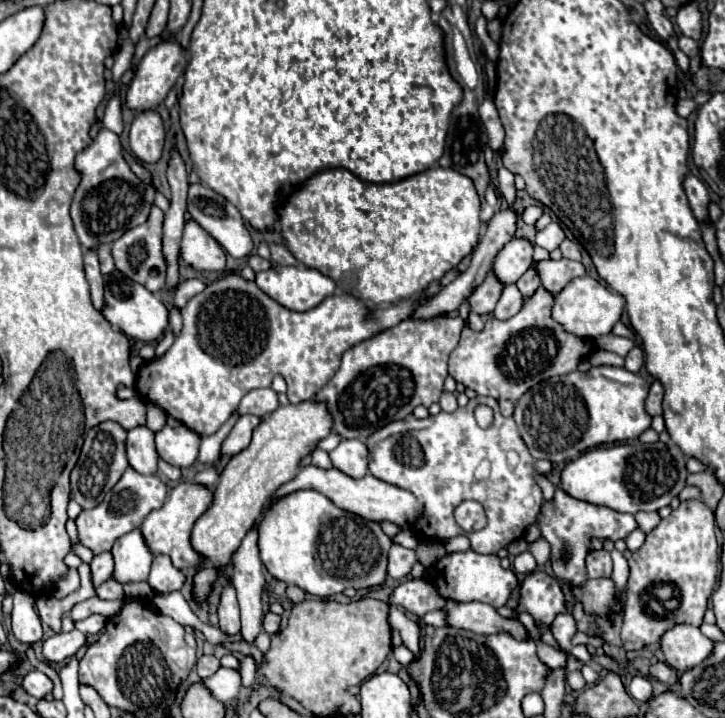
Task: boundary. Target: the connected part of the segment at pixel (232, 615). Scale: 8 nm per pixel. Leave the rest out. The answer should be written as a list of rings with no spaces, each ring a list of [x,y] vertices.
[[[225,579],[225,587],[221,591],[221,601],[219,601],[219,627],[225,633],[237,633],[241,629],[239,603],[237,603],[235,587],[233,587],[231,579]]]

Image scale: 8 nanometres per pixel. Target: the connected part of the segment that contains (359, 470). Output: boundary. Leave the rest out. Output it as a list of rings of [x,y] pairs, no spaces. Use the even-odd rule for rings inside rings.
[[[341,441],[331,453],[329,453],[333,467],[343,471],[349,477],[365,477],[367,475],[367,463],[369,463],[369,451],[363,441]]]

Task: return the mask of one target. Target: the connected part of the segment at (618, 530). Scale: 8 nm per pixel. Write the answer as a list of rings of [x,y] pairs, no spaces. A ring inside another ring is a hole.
[[[561,487],[555,489],[555,495],[551,501],[545,501],[537,517],[537,523],[541,529],[541,537],[551,545],[551,569],[555,577],[571,587],[583,587],[589,581],[587,569],[585,569],[585,557],[591,551],[591,539],[617,541],[617,539],[625,539],[633,529],[637,529],[633,515],[617,513],[607,507],[579,501],[567,495]]]

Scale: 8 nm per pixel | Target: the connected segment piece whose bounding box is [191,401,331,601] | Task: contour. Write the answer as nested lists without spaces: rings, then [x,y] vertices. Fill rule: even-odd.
[[[305,401],[305,403],[299,403],[299,405],[281,405],[279,409],[275,409],[273,413],[269,413],[261,421],[261,425],[253,433],[251,445],[227,461],[225,469],[221,471],[221,479],[215,485],[213,503],[207,509],[207,513],[203,517],[199,517],[199,521],[193,527],[193,533],[191,533],[191,545],[193,545],[193,549],[197,549],[205,557],[199,573],[195,575],[193,593],[195,593],[197,601],[203,601],[207,597],[213,581],[217,579],[217,569],[221,565],[225,565],[225,563],[231,561],[231,553],[239,547],[239,543],[243,541],[245,533],[255,525],[257,517],[261,515],[263,507],[269,503],[269,499],[273,497],[273,493],[283,483],[287,483],[287,481],[291,481],[295,477],[299,461],[307,453],[311,453],[315,449],[315,443],[319,439],[327,437],[329,433],[331,433],[331,417],[327,417],[327,409],[323,409],[323,405],[319,405],[315,401]]]

